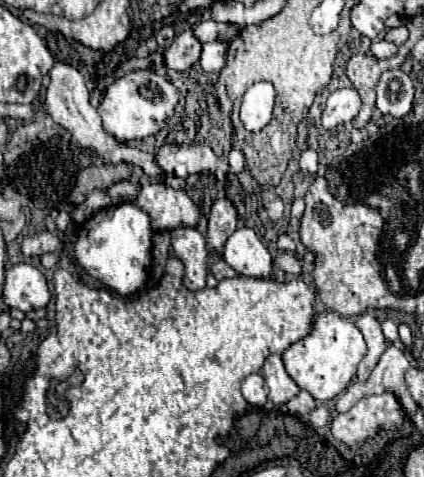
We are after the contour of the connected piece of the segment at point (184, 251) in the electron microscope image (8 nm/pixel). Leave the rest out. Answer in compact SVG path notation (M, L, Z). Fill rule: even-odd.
M181 227L171 231L171 245L175 255L185 265L183 285L189 291L203 289L207 277L207 259L209 259L205 237L193 227Z

